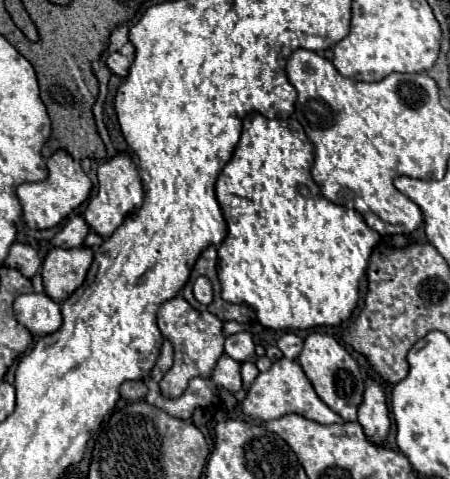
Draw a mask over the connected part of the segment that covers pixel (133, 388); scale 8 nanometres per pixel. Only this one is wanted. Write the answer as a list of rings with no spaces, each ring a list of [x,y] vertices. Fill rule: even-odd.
[[[127,381],[121,385],[121,397],[127,401],[139,401],[147,395],[147,385],[143,381]]]

